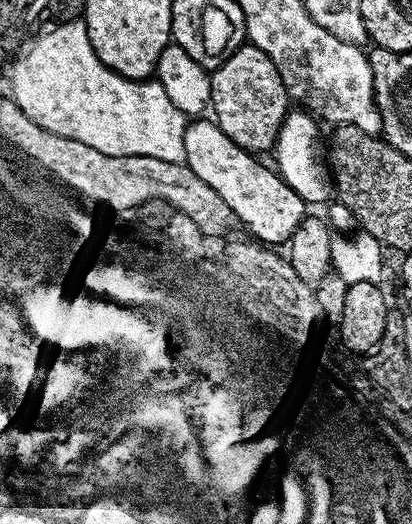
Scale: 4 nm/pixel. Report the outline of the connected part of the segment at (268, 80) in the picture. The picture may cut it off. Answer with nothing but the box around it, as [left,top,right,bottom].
[210,42,290,154]

